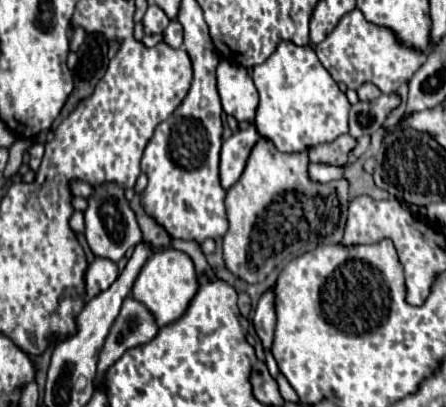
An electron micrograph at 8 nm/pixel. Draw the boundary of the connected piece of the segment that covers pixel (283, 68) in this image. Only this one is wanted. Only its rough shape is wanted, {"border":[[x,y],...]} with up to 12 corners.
{"border":[[311,47],[251,77],[255,127],[281,153],[349,131],[351,105]]}

